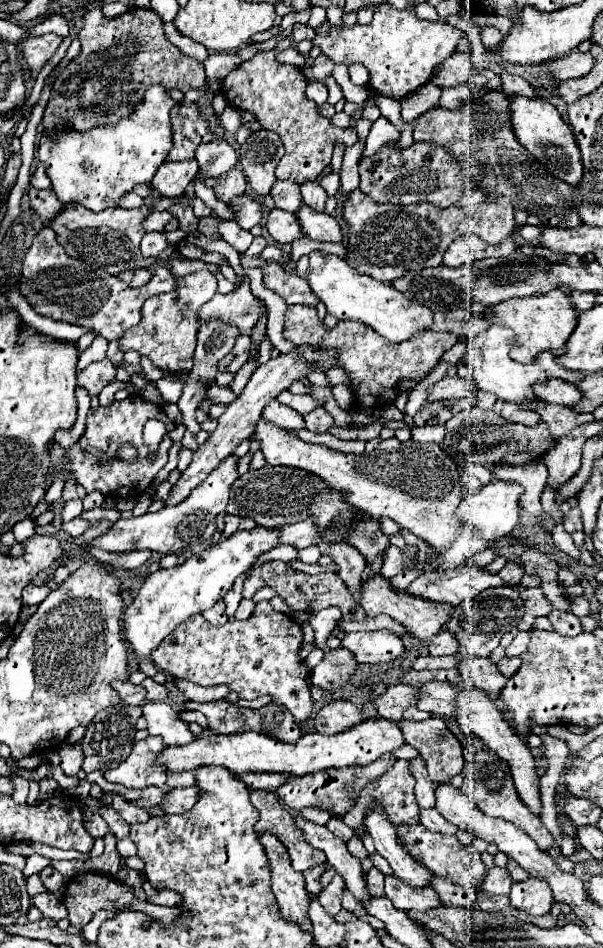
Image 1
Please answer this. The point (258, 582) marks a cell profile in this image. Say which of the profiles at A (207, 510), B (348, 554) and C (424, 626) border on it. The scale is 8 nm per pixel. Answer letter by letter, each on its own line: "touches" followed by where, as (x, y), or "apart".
A: apart
B: touches (347, 587)
C: touches (362, 607)

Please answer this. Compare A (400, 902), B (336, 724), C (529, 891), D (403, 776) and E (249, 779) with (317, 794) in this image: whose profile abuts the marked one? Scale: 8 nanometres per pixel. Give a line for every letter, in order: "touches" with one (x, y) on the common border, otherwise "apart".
A: apart
B: apart
C: apart
D: touches (365, 784)
E: touches (283, 784)

